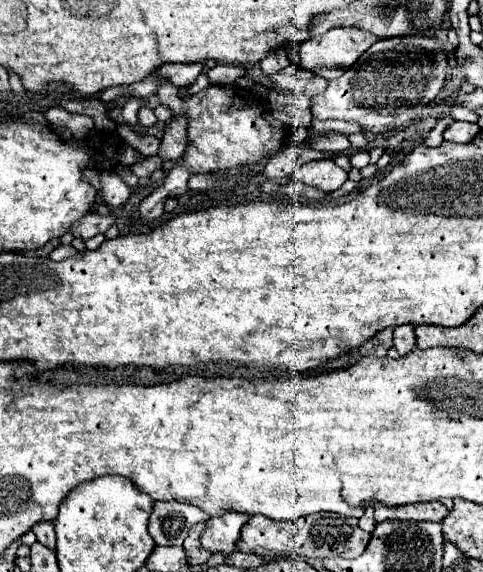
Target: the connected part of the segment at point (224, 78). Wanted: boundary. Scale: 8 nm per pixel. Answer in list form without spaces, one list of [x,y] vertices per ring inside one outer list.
[[[218,64],[216,68],[208,70],[208,78],[212,84],[232,84],[238,78],[248,76],[248,70],[244,66],[232,66],[232,64]]]

